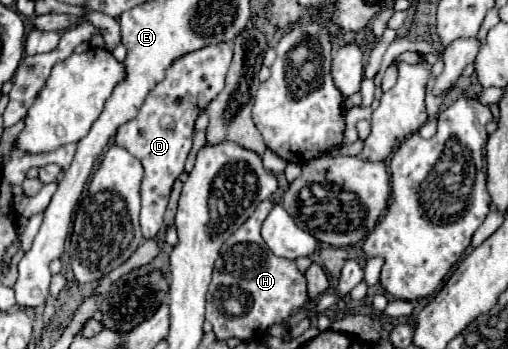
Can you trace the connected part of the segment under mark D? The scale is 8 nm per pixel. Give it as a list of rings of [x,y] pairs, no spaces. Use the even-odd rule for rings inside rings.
[[[210,44],[200,50],[188,52],[174,60],[162,82],[158,82],[146,96],[140,112],[122,124],[116,132],[114,142],[136,156],[144,166],[144,178],[140,186],[142,210],[140,228],[142,238],[154,238],[164,226],[164,212],[174,180],[182,174],[186,156],[192,148],[192,132],[198,114],[202,112],[200,100],[214,100],[224,88],[224,76],[232,60],[232,48],[228,44]]]

